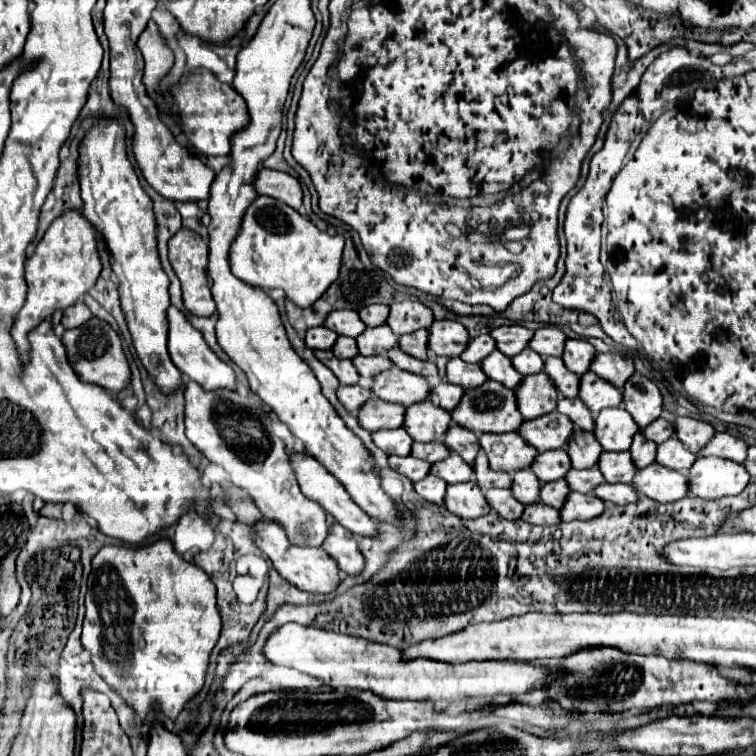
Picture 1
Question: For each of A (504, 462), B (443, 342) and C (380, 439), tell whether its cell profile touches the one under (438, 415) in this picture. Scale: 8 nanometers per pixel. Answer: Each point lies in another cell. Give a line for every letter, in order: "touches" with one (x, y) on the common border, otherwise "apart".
A: apart
B: apart
C: touches (407, 433)

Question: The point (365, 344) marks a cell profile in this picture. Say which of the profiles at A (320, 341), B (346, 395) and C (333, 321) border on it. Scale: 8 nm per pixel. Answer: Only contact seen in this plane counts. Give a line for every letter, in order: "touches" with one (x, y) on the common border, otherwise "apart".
A: apart
B: apart
C: touches (360, 333)

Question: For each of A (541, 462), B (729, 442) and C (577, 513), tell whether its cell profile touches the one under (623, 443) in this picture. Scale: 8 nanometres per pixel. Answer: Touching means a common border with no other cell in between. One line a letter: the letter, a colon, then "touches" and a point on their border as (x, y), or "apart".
A: apart
B: apart
C: apart

